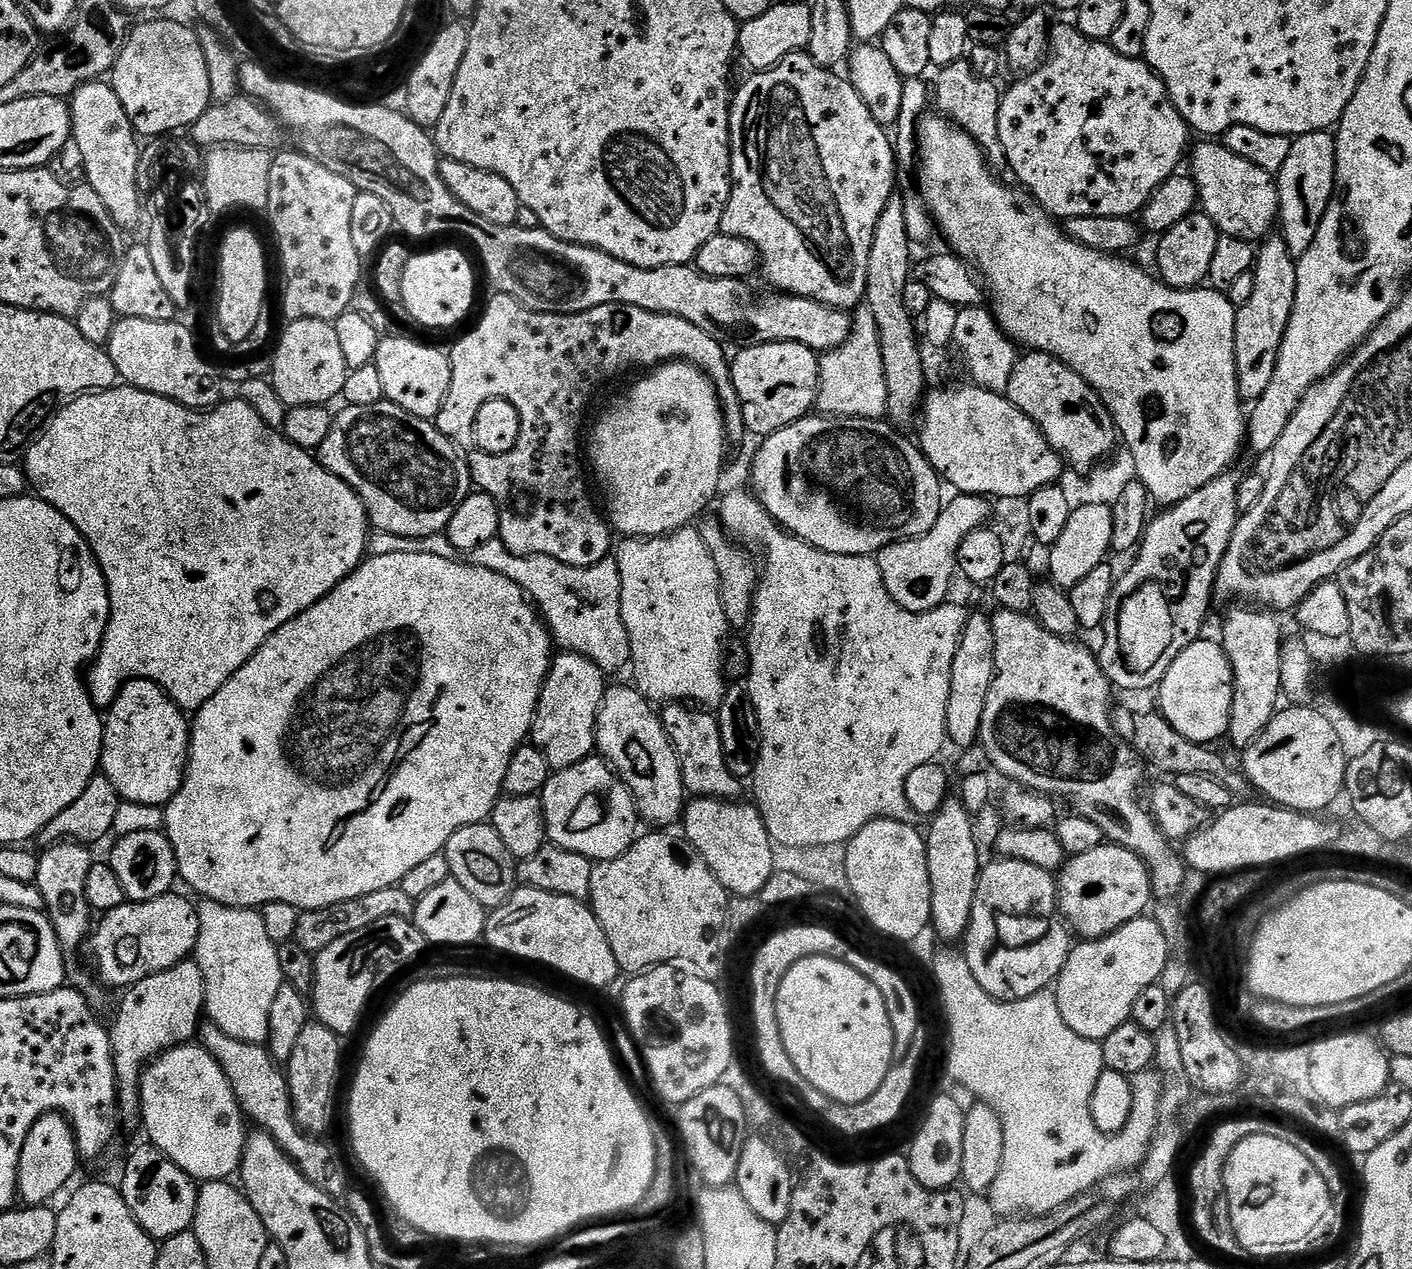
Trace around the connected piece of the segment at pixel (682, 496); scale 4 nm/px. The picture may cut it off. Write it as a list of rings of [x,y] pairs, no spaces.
[[[673,360],[667,364],[658,364],[651,369],[641,380],[632,384],[632,389],[625,396],[616,396],[608,404],[608,409],[596,420],[592,433],[586,436],[586,460],[592,463],[592,472],[604,491],[604,504],[606,519],[613,529],[624,538],[647,538],[649,536],[668,536],[677,532],[679,528],[687,528],[693,523],[695,516],[703,517],[708,503],[717,499],[720,488],[720,471],[724,468],[724,444],[726,445],[726,433],[724,430],[724,412],[720,409],[720,400],[716,396],[716,387],[712,381],[695,368],[693,364],[683,360]]]

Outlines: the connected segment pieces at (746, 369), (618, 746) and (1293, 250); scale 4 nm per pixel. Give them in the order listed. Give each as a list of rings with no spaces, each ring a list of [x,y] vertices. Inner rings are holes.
[[[798,342],[749,344],[730,360],[734,390],[742,402],[744,426],[757,438],[772,436],[816,408],[820,389],[820,356]]]
[[[635,686],[605,687],[596,719],[596,748],[632,792],[637,813],[643,819],[645,816],[652,826],[672,826],[668,824],[681,819],[686,807],[686,789],[678,754],[668,741],[657,709]]]
[[[1331,131],[1311,132],[1297,136],[1290,146],[1290,155],[1278,173],[1280,214],[1278,232],[1290,254],[1299,258],[1314,246],[1318,226],[1336,194],[1336,137]]]

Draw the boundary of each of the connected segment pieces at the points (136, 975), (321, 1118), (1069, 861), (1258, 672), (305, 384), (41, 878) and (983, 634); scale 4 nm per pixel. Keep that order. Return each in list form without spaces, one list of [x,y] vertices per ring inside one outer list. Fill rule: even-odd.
[[[176,895],[159,896],[141,904],[125,902],[99,917],[90,936],[98,980],[100,975],[102,983],[124,990],[151,972],[181,964],[195,953],[198,942],[196,904]]]
[[[309,1022],[298,1037],[294,1045],[294,1054],[290,1054],[286,1065],[288,1078],[288,1094],[292,1099],[292,1116],[296,1120],[297,1127],[309,1134],[324,1132],[332,1124],[332,1099],[336,1096],[336,1075],[340,1072],[340,1044],[341,1037],[331,1032],[322,1023]]]
[[[1109,842],[1098,846],[1098,850],[1089,850],[1087,854],[1069,856],[1065,859],[1064,866],[1060,869],[1056,880],[1056,898],[1061,917],[1077,937],[1080,935],[1081,941],[1102,939],[1118,930],[1124,923],[1143,917],[1146,912],[1144,907],[1149,903],[1148,908],[1154,900],[1151,875],[1143,859],[1121,845]]]
[[[1252,606],[1229,608],[1232,609],[1224,616],[1222,637],[1224,653],[1232,667],[1232,705],[1226,736],[1227,739],[1232,739],[1232,744],[1237,750],[1243,750],[1249,748],[1260,737],[1266,726],[1270,726],[1281,707],[1282,639],[1280,640],[1280,624],[1272,617],[1275,615],[1271,611],[1257,610]]]
[[[293,320],[287,325],[288,329],[280,336],[280,345],[276,348],[276,357],[270,360],[270,379],[272,385],[278,390],[278,398],[291,407],[306,406],[307,404],[327,405],[341,395],[344,383],[349,374],[346,358],[338,343],[335,323],[327,320]]]
[[[61,842],[45,848],[39,853],[38,874],[35,885],[42,896],[44,912],[52,924],[61,949],[65,953],[76,952],[80,943],[87,941],[94,924],[94,913],[86,898],[86,874],[90,874],[94,863],[93,849],[75,842]]]
[[[986,611],[976,612],[967,617],[964,629],[958,642],[958,650],[954,650],[954,670],[950,670],[950,702],[946,702],[946,730],[948,740],[956,743],[960,750],[965,750],[975,745],[980,739],[982,726],[982,710],[986,710],[986,694],[990,694],[990,686],[994,682],[994,628],[992,617]]]

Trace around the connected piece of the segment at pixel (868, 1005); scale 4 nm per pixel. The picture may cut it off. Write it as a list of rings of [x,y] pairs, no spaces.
[[[829,956],[802,958],[802,962],[790,966],[786,978],[782,978],[782,986],[778,986],[776,1013],[782,1046],[786,1046],[790,1062],[798,1066],[798,1074],[802,1074],[814,1090],[822,1090],[822,1094],[831,1098],[833,1105],[854,1106],[866,1102],[866,1098],[886,1082],[886,1074],[898,1056],[896,1034],[890,1014],[886,1014],[886,1002],[882,1002],[882,994],[878,994],[878,986],[858,974],[854,966],[846,966],[846,962]]]

